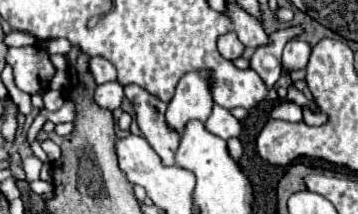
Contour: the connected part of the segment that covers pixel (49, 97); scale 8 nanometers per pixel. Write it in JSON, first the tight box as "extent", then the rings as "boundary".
{"extent":[43,89,64,111],"boundary":[[[48,89],[43,95],[44,107],[49,111],[56,111],[64,104],[64,96],[61,92]]]}

